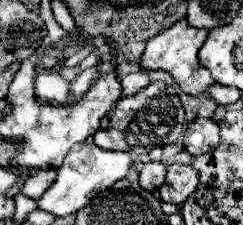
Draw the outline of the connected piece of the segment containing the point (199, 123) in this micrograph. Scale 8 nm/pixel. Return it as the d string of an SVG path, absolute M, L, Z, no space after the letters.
M196 118L186 128L184 146L190 152L190 156L202 156L212 152L220 142L220 130L218 124L210 118Z

